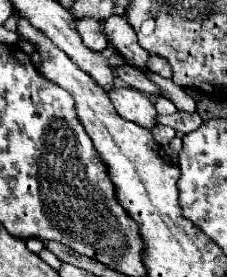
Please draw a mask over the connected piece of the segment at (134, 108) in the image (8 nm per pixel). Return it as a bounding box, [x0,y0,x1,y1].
[110,88,158,130]

